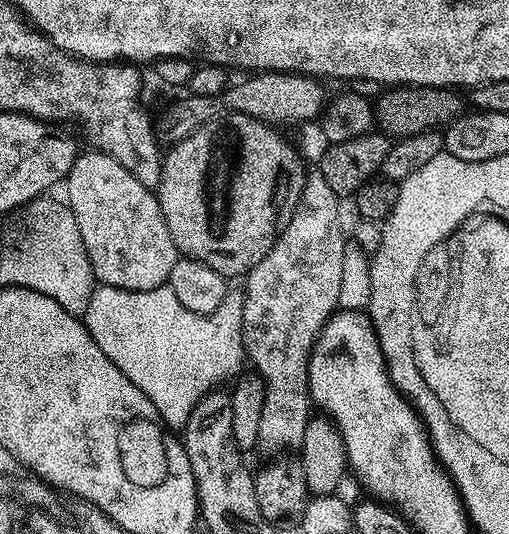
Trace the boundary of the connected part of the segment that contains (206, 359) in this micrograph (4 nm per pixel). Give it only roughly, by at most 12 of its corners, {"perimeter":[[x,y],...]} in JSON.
{"perimeter":[[99,284],[81,319],[171,430],[242,364],[243,292]]}

